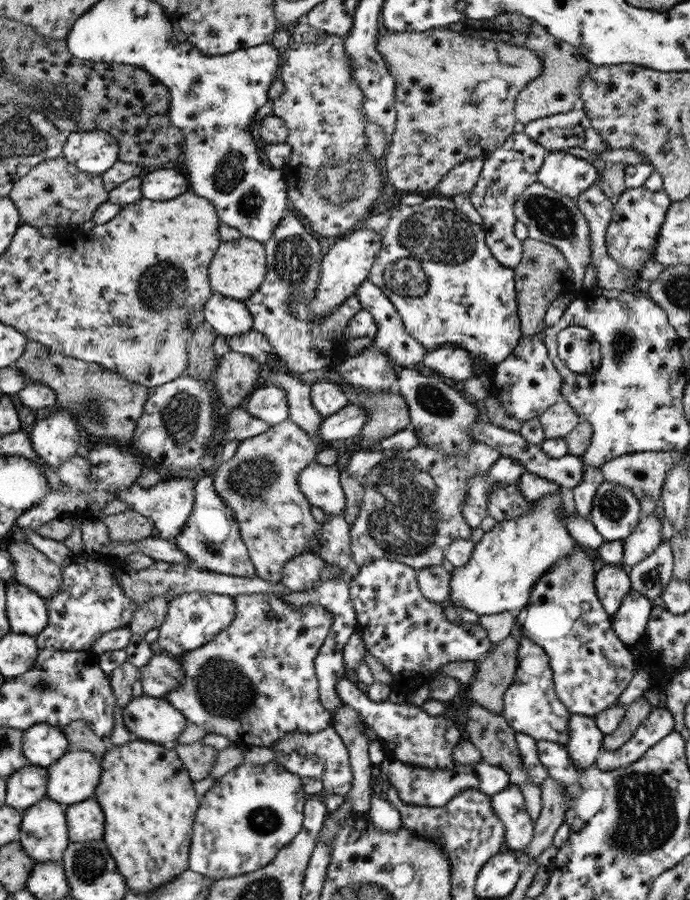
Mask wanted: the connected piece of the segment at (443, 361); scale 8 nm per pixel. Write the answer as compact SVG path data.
M441 345L436 350L427 351L423 358L423 364L446 378L452 378L452 380L459 380L460 382L464 382L474 375L474 366L469 352L454 345Z

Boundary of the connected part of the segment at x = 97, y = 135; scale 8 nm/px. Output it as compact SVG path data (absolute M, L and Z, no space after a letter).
M101 130L73 132L68 134L64 158L82 171L104 174L120 160L120 143Z

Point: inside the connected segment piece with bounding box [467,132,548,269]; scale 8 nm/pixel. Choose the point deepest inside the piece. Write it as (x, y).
(507, 171)

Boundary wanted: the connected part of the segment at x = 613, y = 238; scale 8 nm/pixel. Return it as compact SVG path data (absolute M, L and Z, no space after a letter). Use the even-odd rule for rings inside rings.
M639 186L638 188L626 189L620 197L614 199L612 212L611 212L611 222L608 224L605 236L605 245L607 248L607 253L610 258L614 258L618 262L618 266L624 270L624 278L630 282L630 278L636 278L636 276L641 276L642 268L646 262L654 260L654 246L658 240L658 234L660 234L660 228L665 222L665 217L668 212L671 199L663 191L652 192L646 189L644 186Z

